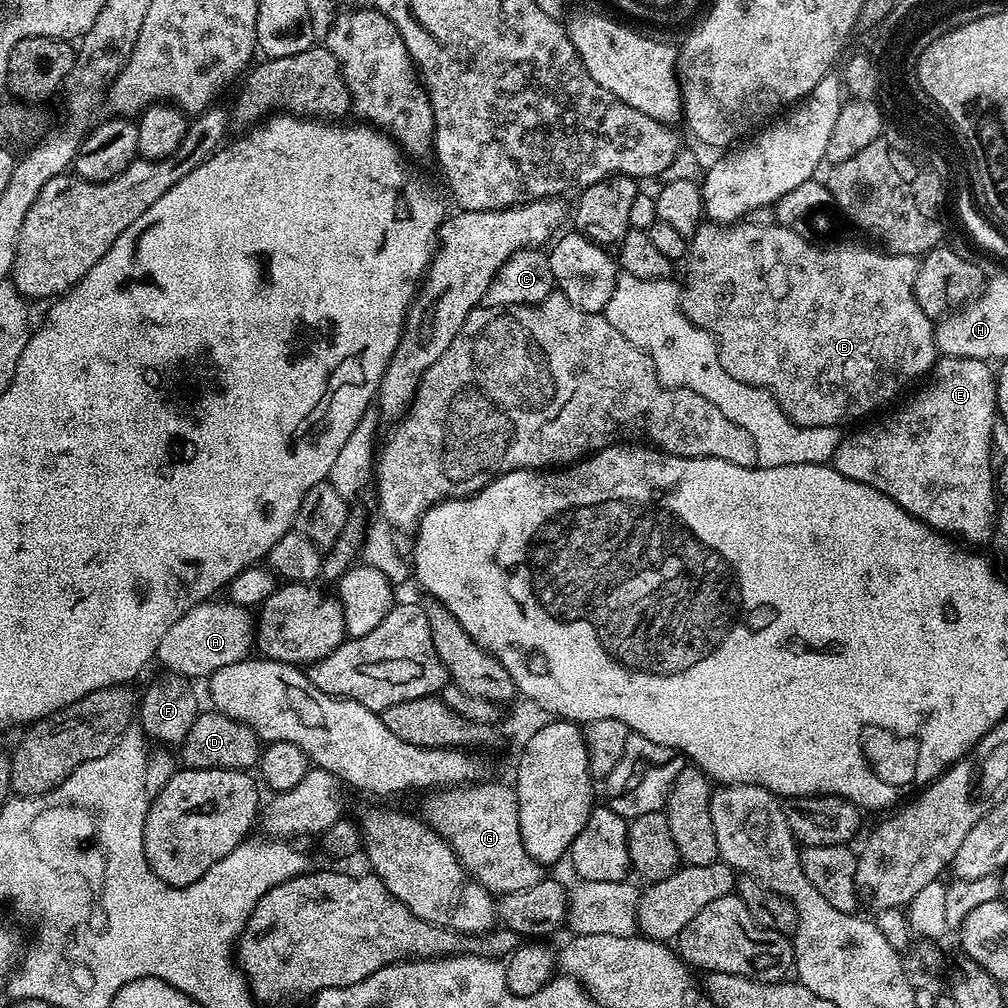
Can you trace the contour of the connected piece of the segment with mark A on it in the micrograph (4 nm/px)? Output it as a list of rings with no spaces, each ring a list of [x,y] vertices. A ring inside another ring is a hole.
[[[205,602],[199,604],[197,608],[191,608],[185,616],[178,618],[178,622],[174,622],[174,626],[170,626],[170,630],[166,630],[166,634],[162,637],[162,642],[158,646],[155,655],[158,664],[160,660],[161,669],[167,670],[169,673],[180,673],[181,676],[187,678],[195,678],[194,676],[207,678],[222,666],[230,666],[234,662],[249,657],[255,643],[253,613],[249,609],[231,602],[223,602],[224,604],[212,603],[216,602]]]

